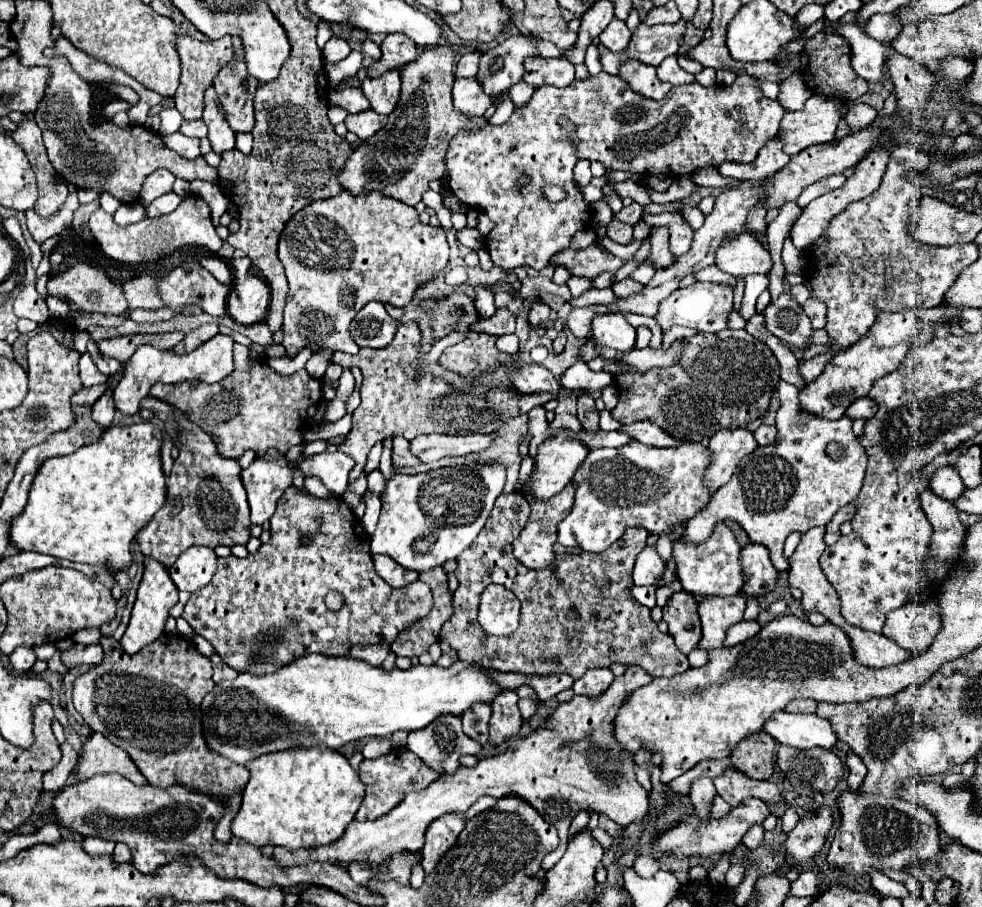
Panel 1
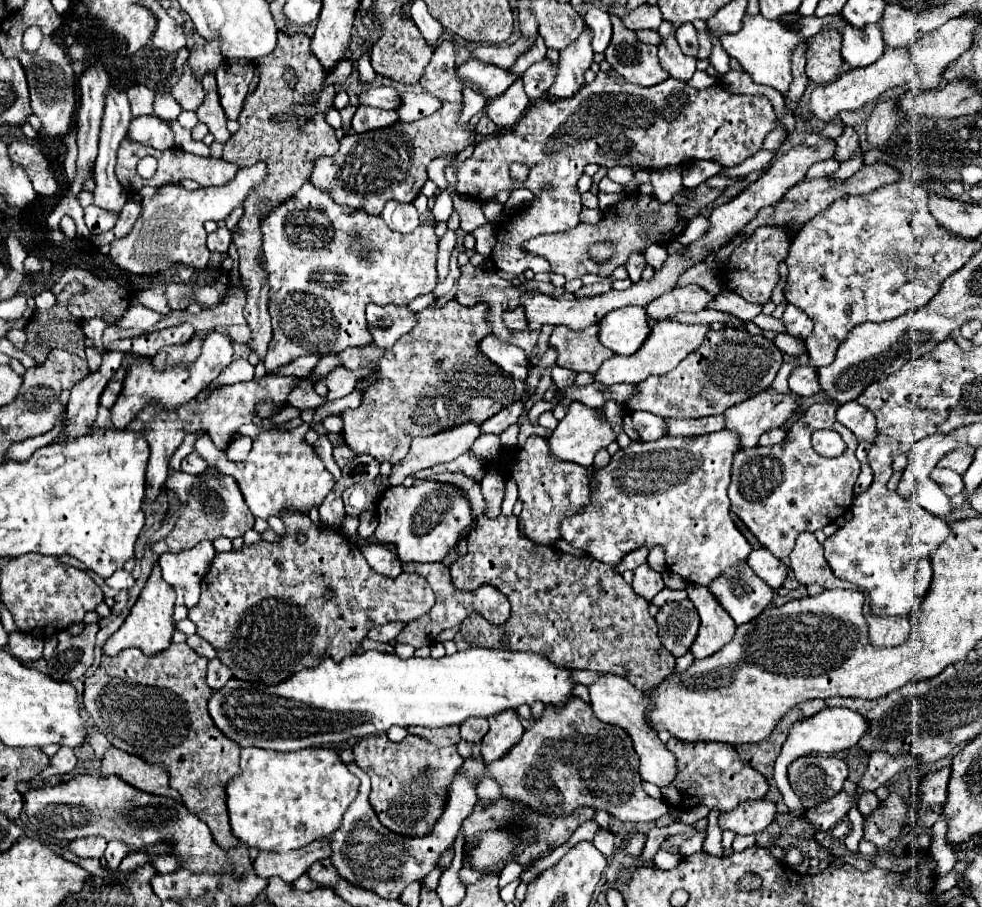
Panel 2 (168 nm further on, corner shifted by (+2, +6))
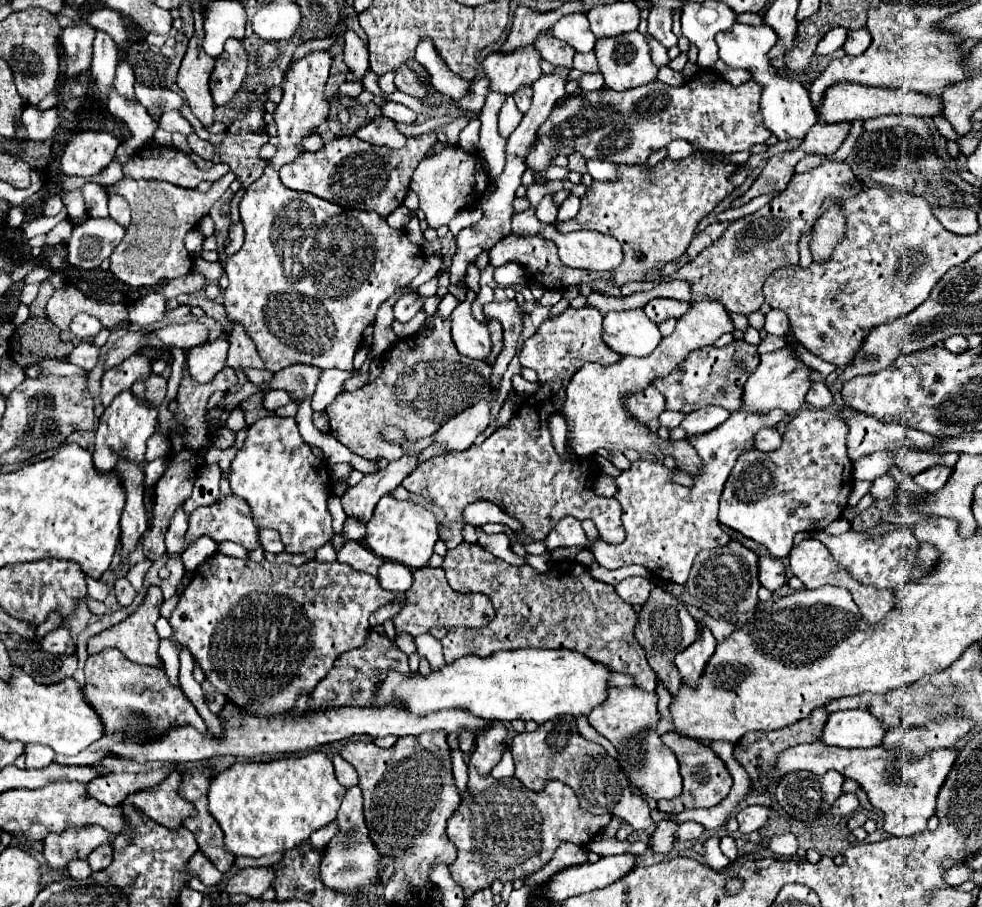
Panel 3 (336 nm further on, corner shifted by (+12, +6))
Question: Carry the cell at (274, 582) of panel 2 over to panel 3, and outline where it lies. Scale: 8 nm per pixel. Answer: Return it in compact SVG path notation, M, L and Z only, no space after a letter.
M214 553L210 555L196 571L194 577L190 581L190 585L186 587L186 591L180 597L178 607L174 609L174 613L170 615L170 625L174 629L172 637L184 645L186 649L190 649L190 653L194 655L194 659L202 665L206 679L226 697L232 697L232 701L236 701L236 705L244 705L244 709L252 709L252 713L282 713L284 709L288 709L288 705L292 705L292 701L296 701L296 693L300 693L300 689L308 689L312 691L330 671L332 663L336 661L336 657L344 651L350 651L354 647L360 647L370 631L368 625L368 617L370 613L378 611L380 607L384 607L386 603L398 601L400 605L406 603L406 593L394 593L394 591L386 591L380 587L380 581L374 575L368 573L360 573L356 569L352 569L350 565L344 563L322 563L322 561L306 561L304 565L290 565L290 563L268 563L268 561L260 561L254 563L250 559L234 559L234 557L226 557L222 553Z

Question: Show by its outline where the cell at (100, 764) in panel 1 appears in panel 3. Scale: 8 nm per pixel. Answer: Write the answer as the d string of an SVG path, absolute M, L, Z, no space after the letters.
M172 771L160 785L142 789L138 793L128 795L122 803L134 805L160 825L168 829L176 829L182 825L182 819L194 815L194 805L178 797L178 785L180 785L180 773Z

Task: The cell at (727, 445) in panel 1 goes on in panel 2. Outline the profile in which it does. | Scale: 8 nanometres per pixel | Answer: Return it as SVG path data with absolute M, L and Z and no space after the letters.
M772 387L764 393L756 393L750 401L742 401L730 407L726 415L726 429L740 435L742 447L756 447L764 431L782 427L800 407L800 397L790 393L778 393Z

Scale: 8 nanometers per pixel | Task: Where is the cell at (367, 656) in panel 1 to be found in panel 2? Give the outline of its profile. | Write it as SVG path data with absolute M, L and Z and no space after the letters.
M392 621L388 625L380 625L380 627L374 627L368 637L374 639L374 641L382 641L382 643L390 643L400 631L402 631L402 621Z

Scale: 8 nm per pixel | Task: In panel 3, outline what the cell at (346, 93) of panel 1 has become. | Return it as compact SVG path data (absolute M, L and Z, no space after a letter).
M384 101L384 103L380 105L380 109L382 109L382 115L386 115L386 117L398 121L398 123L410 125L410 123L416 121L416 113L414 113L412 109L404 107L404 105L400 105L400 103L394 103L394 101Z

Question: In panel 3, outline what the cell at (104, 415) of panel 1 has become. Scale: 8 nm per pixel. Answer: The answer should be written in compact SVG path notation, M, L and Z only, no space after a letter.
M132 355L126 361L122 361L120 365L106 371L102 377L102 383L100 383L100 399L102 399L104 407L108 407L120 391L132 387L132 383L136 379L148 377L148 371L152 371L152 369L150 369L150 361L144 355Z

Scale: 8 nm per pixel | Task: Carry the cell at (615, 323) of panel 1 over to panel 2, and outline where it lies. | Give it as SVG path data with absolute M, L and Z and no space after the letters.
M622 307L610 311L600 321L600 343L616 355L636 353L650 335L646 309Z

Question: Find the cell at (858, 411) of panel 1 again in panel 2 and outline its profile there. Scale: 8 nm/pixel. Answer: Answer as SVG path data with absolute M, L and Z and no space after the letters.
M850 401L850 403L838 407L836 417L838 417L838 421L844 427L848 427L854 433L858 443L872 443L872 441L876 441L876 437L878 437L876 419L866 407L858 405L856 401Z

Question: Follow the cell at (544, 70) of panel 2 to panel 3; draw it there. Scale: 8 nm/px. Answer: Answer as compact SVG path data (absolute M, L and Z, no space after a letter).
M526 85L526 87L518 89L518 91L514 93L514 101L516 101L518 109L520 109L522 113L526 113L526 111L530 109L530 105L532 105L532 87Z

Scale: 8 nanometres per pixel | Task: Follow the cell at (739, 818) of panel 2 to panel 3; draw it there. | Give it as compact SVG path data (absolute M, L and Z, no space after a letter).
M750 805L738 811L736 819L740 823L740 833L748 835L752 831L762 829L766 825L766 817L768 817L768 807L760 807L760 805Z

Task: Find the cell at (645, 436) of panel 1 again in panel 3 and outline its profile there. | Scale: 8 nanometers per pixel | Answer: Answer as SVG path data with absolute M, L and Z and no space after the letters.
M704 407L700 411L688 413L684 417L684 421L680 423L680 427L688 433L688 435L696 435L696 433L708 433L712 429L716 429L718 425L722 425L726 419L730 417L730 413L726 409L720 407Z

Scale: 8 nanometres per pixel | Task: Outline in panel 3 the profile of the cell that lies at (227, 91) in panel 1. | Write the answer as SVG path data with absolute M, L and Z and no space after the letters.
M228 41L224 53L216 59L216 67L210 75L210 91L218 107L230 103L232 97L238 93L242 79L246 77L246 65L248 57L242 43Z

